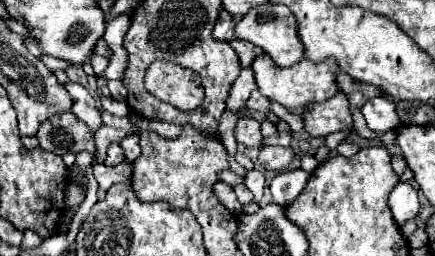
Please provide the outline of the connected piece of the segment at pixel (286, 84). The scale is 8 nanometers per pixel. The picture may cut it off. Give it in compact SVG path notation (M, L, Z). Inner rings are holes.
M262 54L252 62L252 70L254 70L258 90L266 98L282 104L288 110L324 102L324 100L328 100L330 96L334 96L338 92L338 86L336 86L336 70L338 70L338 66L336 66L334 60L324 60L320 64L314 64L310 60L300 60L300 64L280 68L280 66L274 64L274 60L268 54Z

